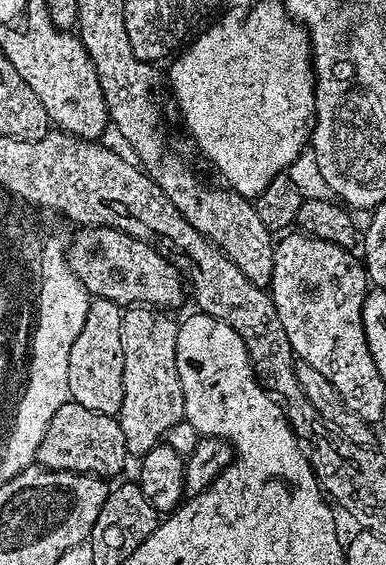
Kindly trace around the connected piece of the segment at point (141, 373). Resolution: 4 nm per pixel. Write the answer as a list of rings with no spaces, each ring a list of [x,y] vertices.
[[[132,306],[123,311],[120,319],[119,340],[123,354],[123,402],[116,415],[122,430],[125,451],[134,458],[141,458],[150,448],[159,445],[160,436],[183,421],[184,393],[175,374],[176,340],[179,327],[158,310],[146,306]]]

